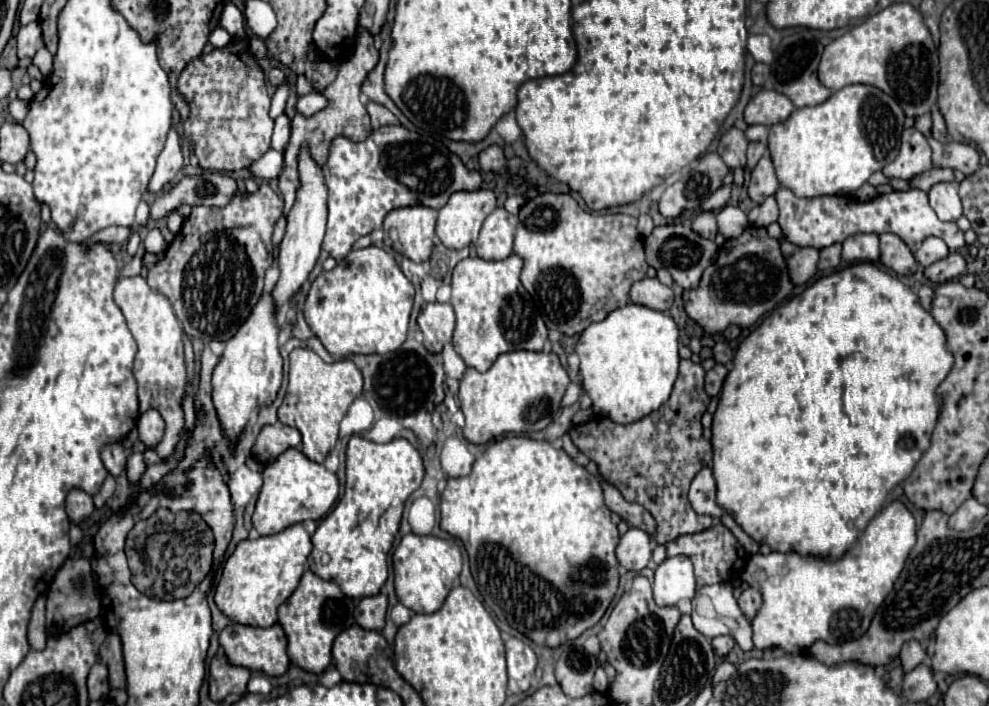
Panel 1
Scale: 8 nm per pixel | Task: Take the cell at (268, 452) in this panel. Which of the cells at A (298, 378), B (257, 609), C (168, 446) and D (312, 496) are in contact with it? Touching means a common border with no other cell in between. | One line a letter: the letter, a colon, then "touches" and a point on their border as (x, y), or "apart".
A: touches (296, 429)
B: apart
C: apart
D: touches (281, 453)

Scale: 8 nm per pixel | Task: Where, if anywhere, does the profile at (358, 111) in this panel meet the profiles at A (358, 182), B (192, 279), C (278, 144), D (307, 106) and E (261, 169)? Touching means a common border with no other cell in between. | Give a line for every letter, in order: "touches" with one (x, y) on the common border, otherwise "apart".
A: touches (346, 137)
B: touches (283, 204)
C: touches (289, 135)
D: touches (317, 111)
E: touches (283, 164)

